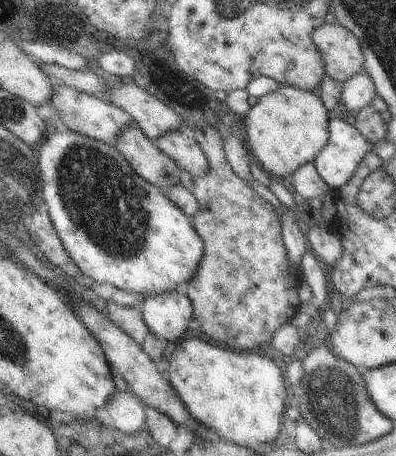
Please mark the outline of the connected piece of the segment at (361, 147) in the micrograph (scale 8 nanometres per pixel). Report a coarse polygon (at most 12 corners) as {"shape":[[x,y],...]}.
{"shape":[[330,120],[327,145],[312,162],[337,193],[373,145],[358,129]]}

